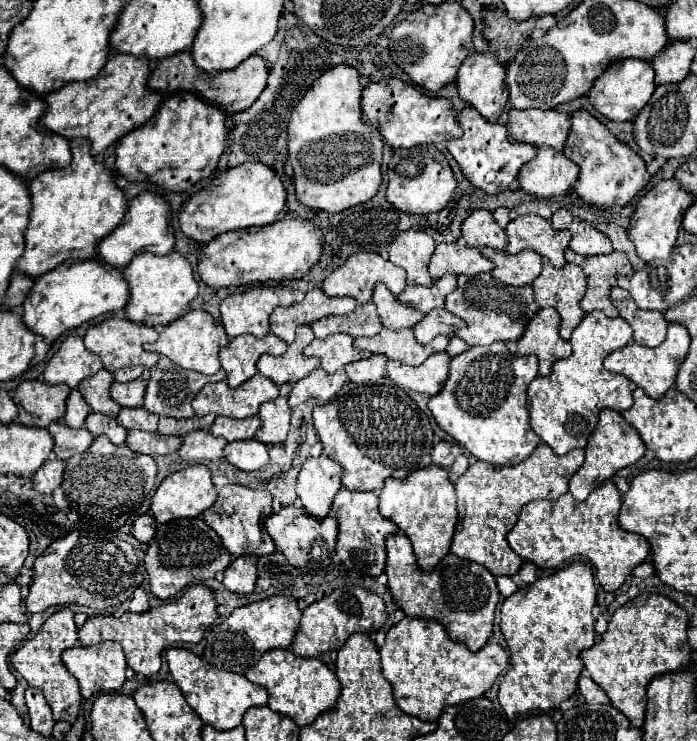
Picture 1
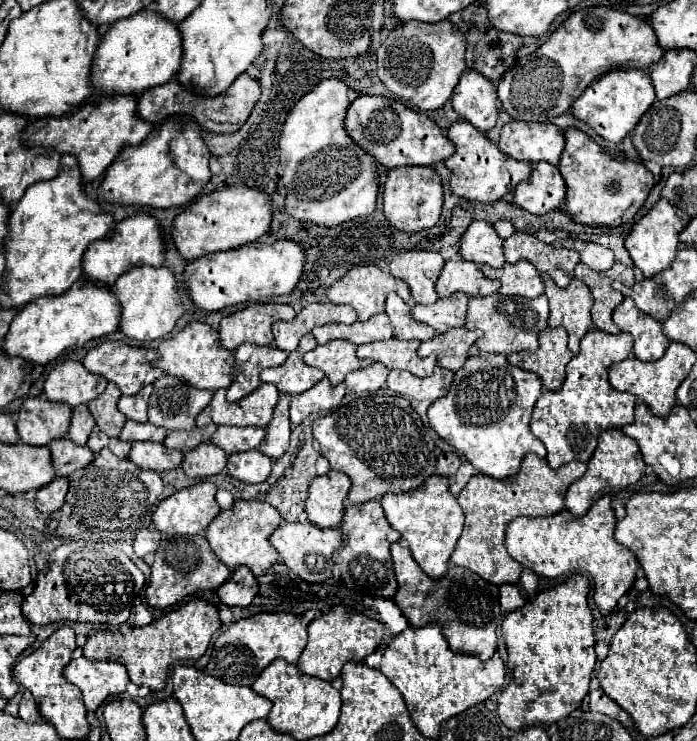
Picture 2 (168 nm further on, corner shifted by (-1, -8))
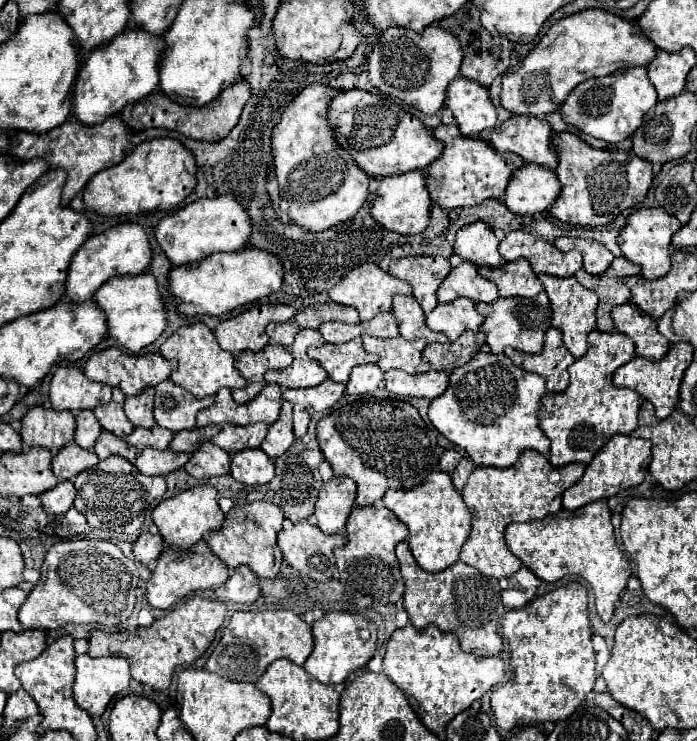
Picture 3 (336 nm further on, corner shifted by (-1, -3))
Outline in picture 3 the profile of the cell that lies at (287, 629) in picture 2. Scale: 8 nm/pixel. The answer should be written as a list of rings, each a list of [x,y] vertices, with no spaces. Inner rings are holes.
[[[237,611],[229,625],[223,629],[221,641],[207,659],[205,669],[217,673],[229,681],[255,683],[265,669],[277,659],[289,659],[295,665],[303,665],[313,651],[311,625],[307,625],[293,611]]]

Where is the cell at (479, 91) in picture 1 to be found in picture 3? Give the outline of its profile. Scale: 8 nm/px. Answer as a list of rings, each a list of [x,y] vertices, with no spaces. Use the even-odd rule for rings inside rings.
[[[459,75],[449,83],[445,105],[453,111],[459,131],[467,137],[477,137],[483,129],[491,129],[497,123],[497,111],[487,87],[469,77]]]

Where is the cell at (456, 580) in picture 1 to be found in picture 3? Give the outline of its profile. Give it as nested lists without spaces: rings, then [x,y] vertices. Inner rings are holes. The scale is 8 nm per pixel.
[[[401,541],[397,545],[397,559],[401,565],[401,575],[405,579],[403,607],[417,629],[435,623],[441,631],[455,633],[465,653],[475,655],[501,653],[503,641],[497,633],[497,621],[505,613],[505,607],[501,603],[501,589],[497,579],[479,573],[475,567],[465,565],[463,561],[457,561],[455,565],[447,567],[441,573],[427,573],[417,565],[407,541]]]

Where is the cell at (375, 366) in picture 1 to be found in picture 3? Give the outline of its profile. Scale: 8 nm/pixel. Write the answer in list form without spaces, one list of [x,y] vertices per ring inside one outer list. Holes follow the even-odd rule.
[[[373,363],[357,365],[351,369],[349,381],[347,381],[347,393],[349,395],[361,395],[361,393],[375,391],[381,385],[383,377],[385,377],[385,373],[379,365],[373,365]]]

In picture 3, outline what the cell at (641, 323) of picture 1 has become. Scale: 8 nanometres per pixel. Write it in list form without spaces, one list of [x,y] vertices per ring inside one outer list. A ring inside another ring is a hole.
[[[631,301],[615,307],[611,317],[615,321],[615,329],[633,339],[637,355],[657,361],[669,351],[669,341],[657,331],[657,321],[647,313],[641,313],[641,309]]]

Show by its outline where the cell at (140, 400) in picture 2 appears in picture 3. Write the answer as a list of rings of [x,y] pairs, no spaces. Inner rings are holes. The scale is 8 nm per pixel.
[[[147,387],[143,393],[127,397],[123,411],[127,415],[127,419],[135,425],[135,427],[153,427],[155,419],[153,419],[153,387]]]

